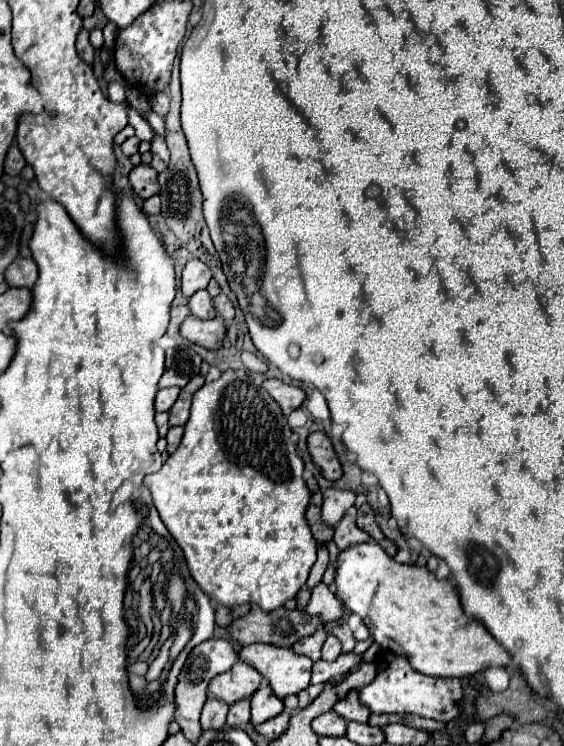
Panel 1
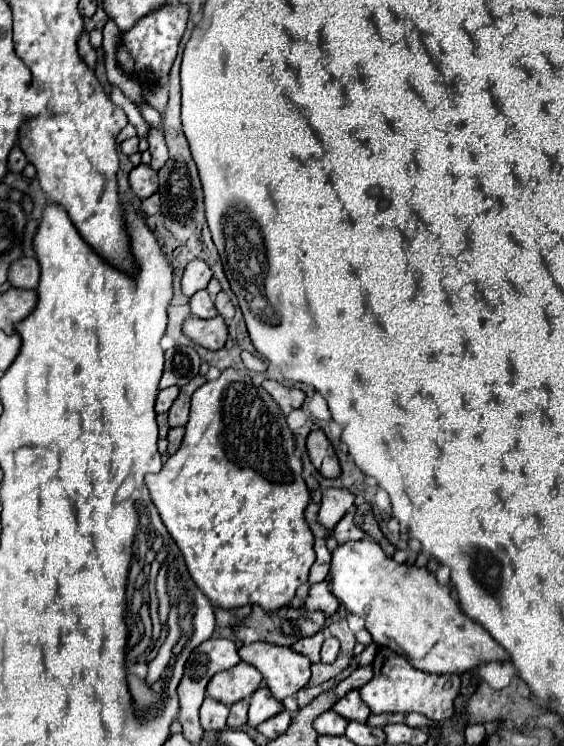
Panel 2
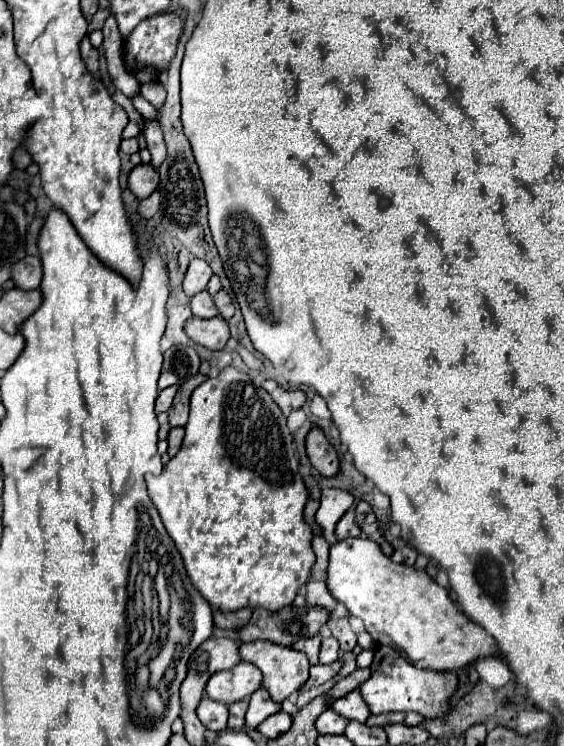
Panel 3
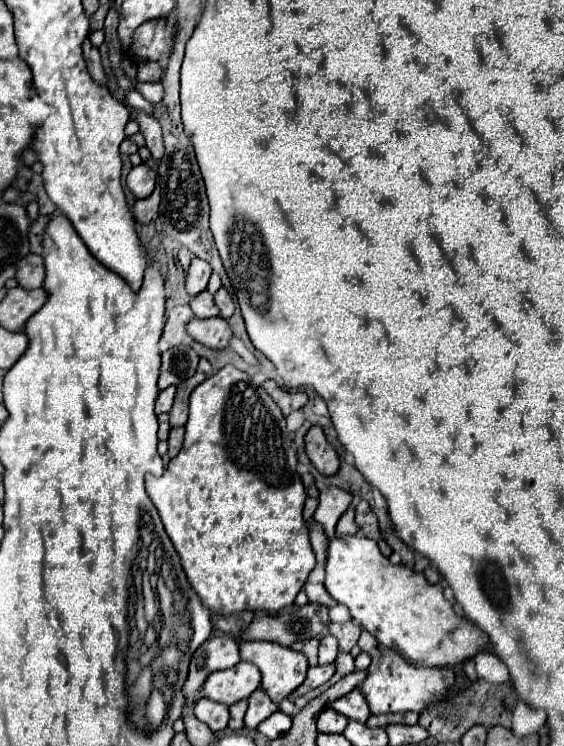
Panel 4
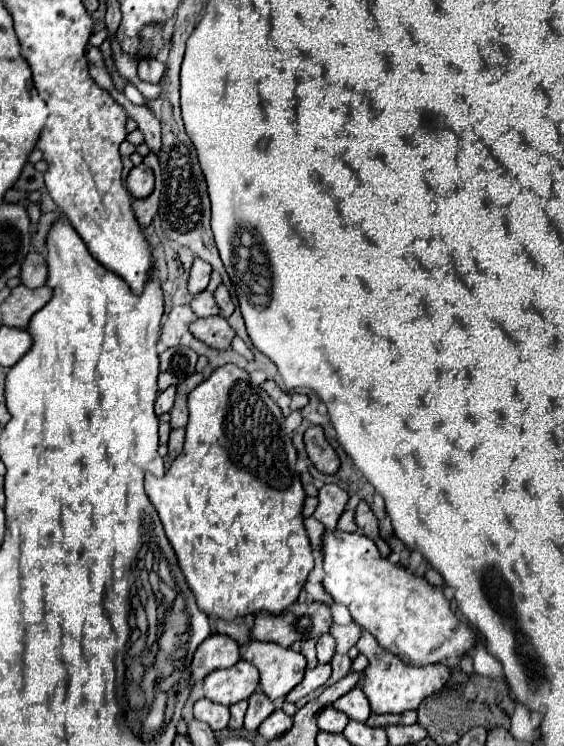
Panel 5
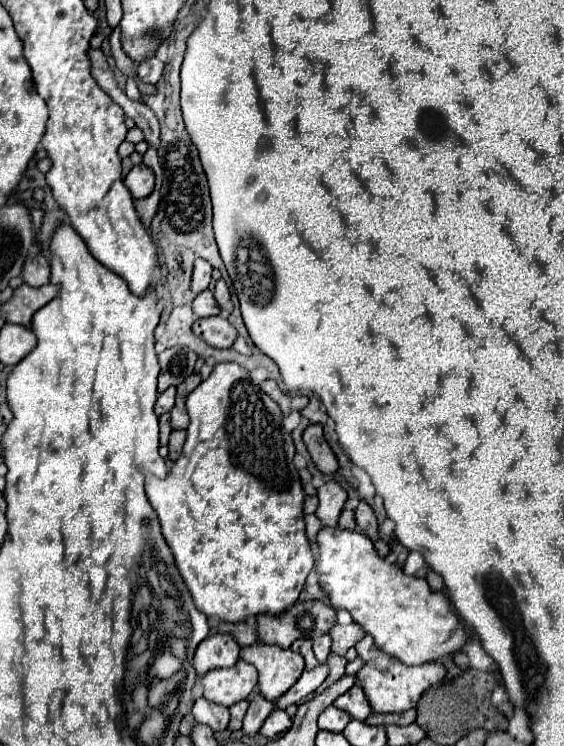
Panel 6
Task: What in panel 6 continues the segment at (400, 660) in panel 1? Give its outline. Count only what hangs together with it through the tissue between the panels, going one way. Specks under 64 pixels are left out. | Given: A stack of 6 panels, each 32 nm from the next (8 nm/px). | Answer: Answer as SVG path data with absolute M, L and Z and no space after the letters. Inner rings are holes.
M364 634L364 638L356 644L358 656L364 658L364 668L356 674L358 686L366 692L366 698L372 706L372 712L386 714L386 712L404 712L410 708L416 708L422 694L434 686L440 686L446 678L446 668L440 662L428 662L422 666L406 666L394 656L388 656L386 652L380 652L376 648L372 636Z

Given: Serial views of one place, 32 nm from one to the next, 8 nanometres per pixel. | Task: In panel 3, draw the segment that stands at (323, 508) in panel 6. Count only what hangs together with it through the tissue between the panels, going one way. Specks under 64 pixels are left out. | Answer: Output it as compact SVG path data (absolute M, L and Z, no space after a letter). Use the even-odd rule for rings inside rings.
M324 488L320 498L320 508L316 512L316 522L324 528L324 538L332 546L336 544L334 526L336 522L346 514L346 510L352 506L354 496L340 488Z

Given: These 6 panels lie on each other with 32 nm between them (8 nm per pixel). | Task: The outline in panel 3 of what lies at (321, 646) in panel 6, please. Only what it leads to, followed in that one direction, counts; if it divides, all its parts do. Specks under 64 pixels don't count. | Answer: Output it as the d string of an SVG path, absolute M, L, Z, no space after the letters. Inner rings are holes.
M328 636L322 640L322 648L320 648L320 664L332 664L340 654L338 648L338 640L334 636Z

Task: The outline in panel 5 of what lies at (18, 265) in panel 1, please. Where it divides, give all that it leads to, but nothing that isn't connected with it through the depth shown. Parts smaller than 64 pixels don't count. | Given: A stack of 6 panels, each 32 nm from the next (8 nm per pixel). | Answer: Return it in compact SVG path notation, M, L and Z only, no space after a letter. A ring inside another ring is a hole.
M30 252L24 258L24 264L20 266L22 284L26 288L40 288L40 286L46 284L46 278L48 278L48 266L46 266L44 256L40 256L36 252Z

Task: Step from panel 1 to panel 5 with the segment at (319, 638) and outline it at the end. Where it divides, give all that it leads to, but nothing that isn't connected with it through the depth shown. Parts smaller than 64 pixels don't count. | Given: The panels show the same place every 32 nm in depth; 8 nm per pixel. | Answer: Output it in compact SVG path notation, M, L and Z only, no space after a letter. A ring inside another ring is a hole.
M304 640L304 642L300 642L298 650L306 656L306 660L308 660L308 668L318 666L318 660L316 660L316 640Z

